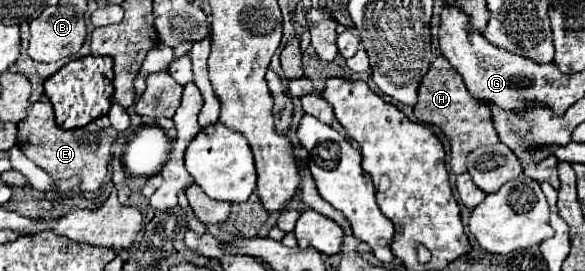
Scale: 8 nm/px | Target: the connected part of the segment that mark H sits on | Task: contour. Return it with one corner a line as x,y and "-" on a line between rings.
439,56
431,64
429,72
423,76
423,80
419,84
417,94
419,94
419,100
417,100
417,106
413,106
413,112
415,112
417,120
421,120
425,124
435,124
449,138
449,142
451,142
451,170
455,174
467,172
465,158
471,150
499,142
497,130
491,120
491,108
473,100
473,96
469,96
459,72
443,56

